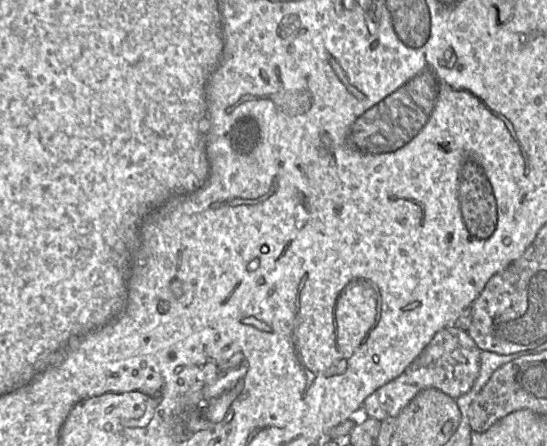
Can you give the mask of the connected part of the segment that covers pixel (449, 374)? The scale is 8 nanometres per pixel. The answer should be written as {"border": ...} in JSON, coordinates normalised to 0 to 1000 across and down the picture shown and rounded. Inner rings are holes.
{"border":[[[832,731],[806,738],[733,841],[665,897],[656,928],[693,944],[726,935],[768,877],[784,870],[801,872],[830,895],[839,892],[863,870],[876,839],[878,789],[854,742]]]}

